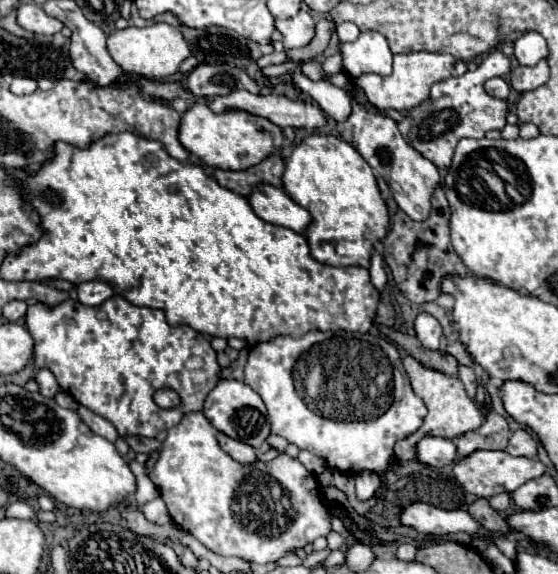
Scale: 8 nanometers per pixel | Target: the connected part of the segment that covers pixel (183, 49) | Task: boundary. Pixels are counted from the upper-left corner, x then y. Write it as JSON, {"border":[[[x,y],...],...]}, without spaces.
{"border":[[[157,23],[151,27],[127,27],[121,31],[113,31],[107,39],[107,49],[111,57],[121,65],[123,71],[143,77],[155,77],[155,79],[169,79],[179,71],[179,65],[191,57],[189,43],[185,43],[185,37],[181,35],[179,27]]]}

